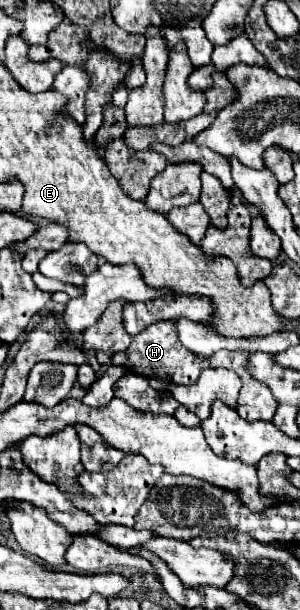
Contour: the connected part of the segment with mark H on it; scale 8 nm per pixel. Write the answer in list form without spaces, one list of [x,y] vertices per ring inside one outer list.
[[[160,320],[160,322],[152,324],[152,326],[148,326],[138,336],[134,336],[134,340],[132,340],[128,350],[114,354],[112,356],[112,364],[114,366],[124,366],[130,372],[146,376],[146,378],[162,378],[164,382],[174,382],[174,384],[190,386],[190,384],[194,384],[198,380],[198,374],[204,368],[218,368],[218,366],[230,368],[230,370],[238,372],[238,376],[242,380],[252,378],[246,372],[246,362],[244,362],[246,356],[248,356],[248,352],[230,352],[230,350],[220,350],[220,352],[216,352],[214,356],[208,356],[208,358],[192,354],[188,348],[184,348],[180,344],[178,334],[174,332],[174,320]]]

